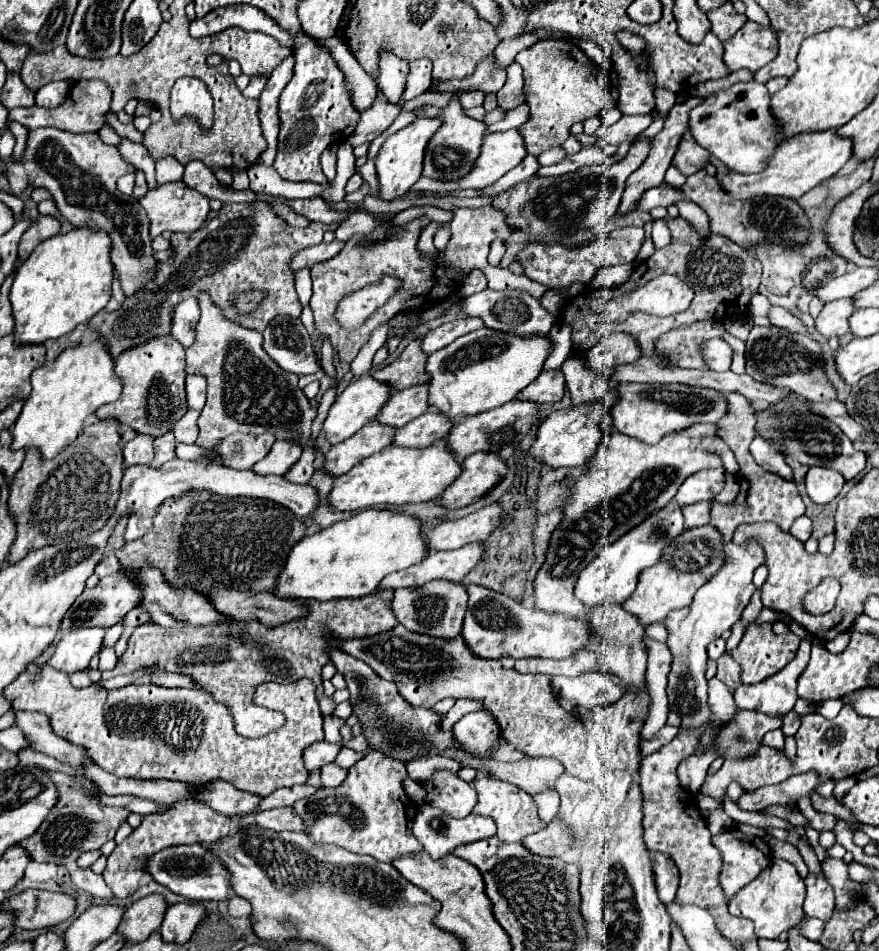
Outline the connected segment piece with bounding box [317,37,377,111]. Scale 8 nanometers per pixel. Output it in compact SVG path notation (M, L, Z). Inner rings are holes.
M337 37L331 39L317 39L317 43L323 43L325 47L331 47L331 55L335 55L335 61L343 67L343 73L347 75L347 83L351 83L351 95L357 111L365 111L373 105L377 99L377 83L367 75L367 71L359 65L359 61L351 55L351 49Z

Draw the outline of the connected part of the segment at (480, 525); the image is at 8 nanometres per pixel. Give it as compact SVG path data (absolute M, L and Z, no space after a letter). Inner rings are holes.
M491 503L467 517L443 521L427 533L429 549L459 549L473 541L485 541L499 527L501 515L503 507L499 503Z

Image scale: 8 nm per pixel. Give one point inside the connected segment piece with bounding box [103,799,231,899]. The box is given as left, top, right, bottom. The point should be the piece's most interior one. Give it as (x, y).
(190, 821)

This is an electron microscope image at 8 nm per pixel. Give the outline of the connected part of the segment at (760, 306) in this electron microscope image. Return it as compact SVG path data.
M760 294L754 295L749 304L749 315L755 325L770 326L768 311L770 309L768 299Z

